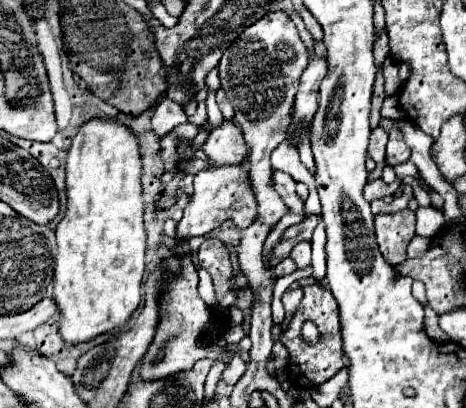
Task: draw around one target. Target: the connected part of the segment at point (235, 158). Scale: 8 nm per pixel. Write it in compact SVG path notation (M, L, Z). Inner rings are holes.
M223 120L221 126L213 128L201 148L207 156L209 162L241 162L241 158L247 156L247 144L243 140L241 128L231 122L231 120Z

